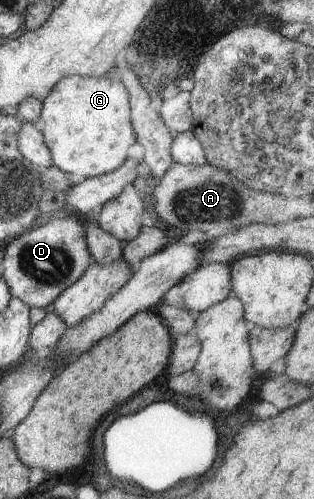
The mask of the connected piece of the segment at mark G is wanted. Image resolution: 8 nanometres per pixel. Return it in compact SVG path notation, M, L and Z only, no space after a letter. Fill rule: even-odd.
M114 74L99 78L69 75L60 80L42 102L39 129L50 150L52 163L59 170L85 179L93 178L117 170L128 159L128 149L136 142L130 120L133 107L125 85Z

